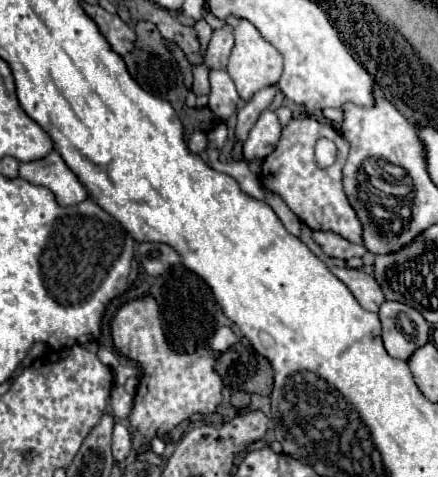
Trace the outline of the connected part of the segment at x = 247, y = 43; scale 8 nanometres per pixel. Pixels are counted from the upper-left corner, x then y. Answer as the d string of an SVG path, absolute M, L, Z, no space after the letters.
M241 18L239 24L233 28L233 36L235 36L235 46L233 46L229 64L227 64L227 72L231 80L235 82L239 96L243 100L251 100L251 96L257 90L279 82L279 76L283 70L283 56L267 40L263 40L259 30L249 20Z

